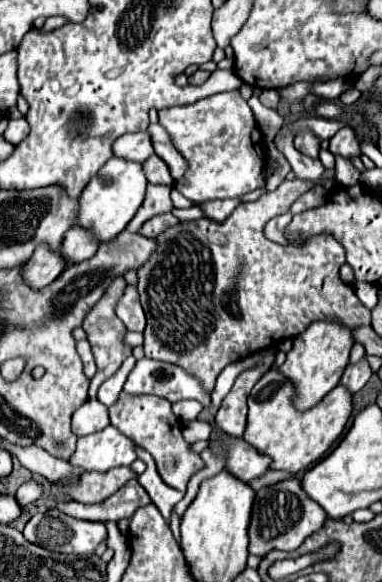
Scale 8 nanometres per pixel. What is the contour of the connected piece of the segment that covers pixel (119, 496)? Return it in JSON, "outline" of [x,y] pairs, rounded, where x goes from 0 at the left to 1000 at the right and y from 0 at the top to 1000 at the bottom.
{"outline":[[[335,826],[314,844],[304,844],[293,854],[262,864],[204,864],[204,861],[168,861],[147,864],[141,875],[157,881],[173,881],[199,892],[225,892],[225,895],[314,895],[314,892],[340,892],[346,878],[356,871],[387,868],[387,847],[366,837],[361,826]]]}

